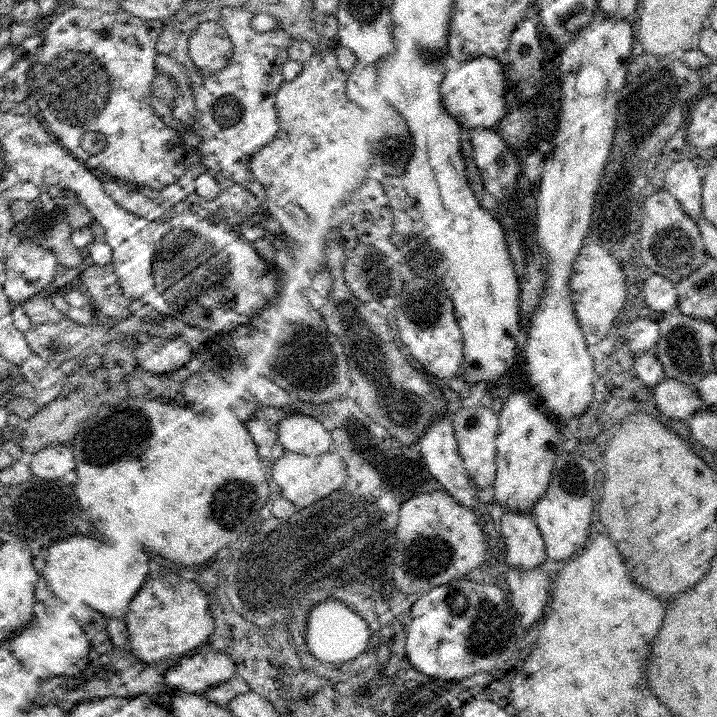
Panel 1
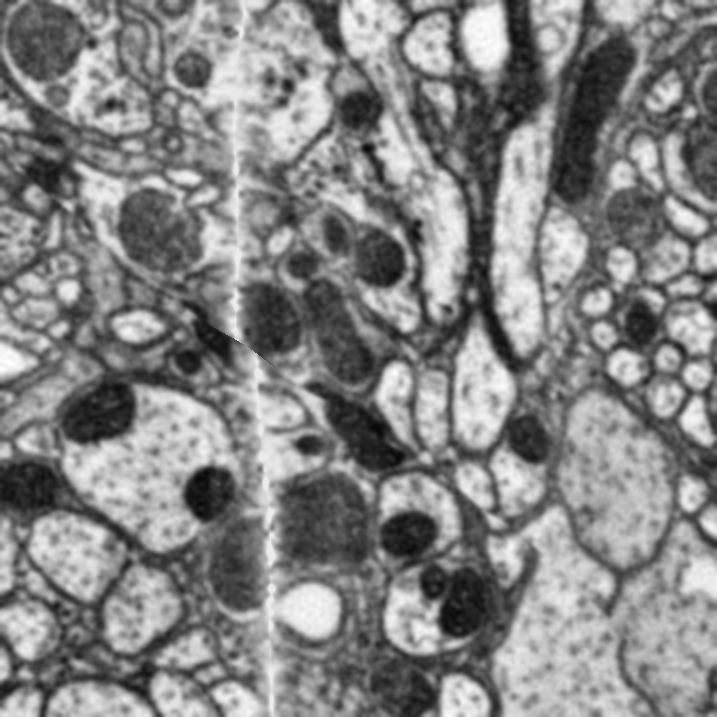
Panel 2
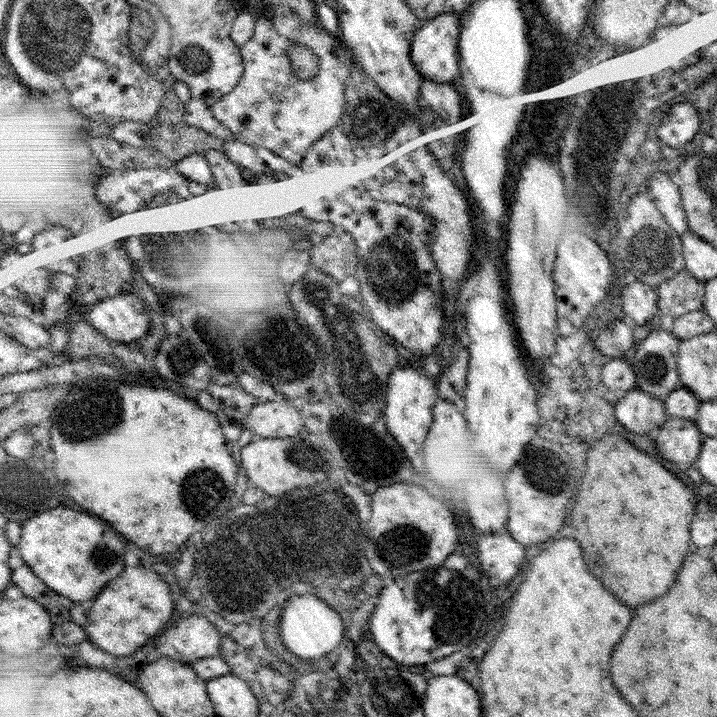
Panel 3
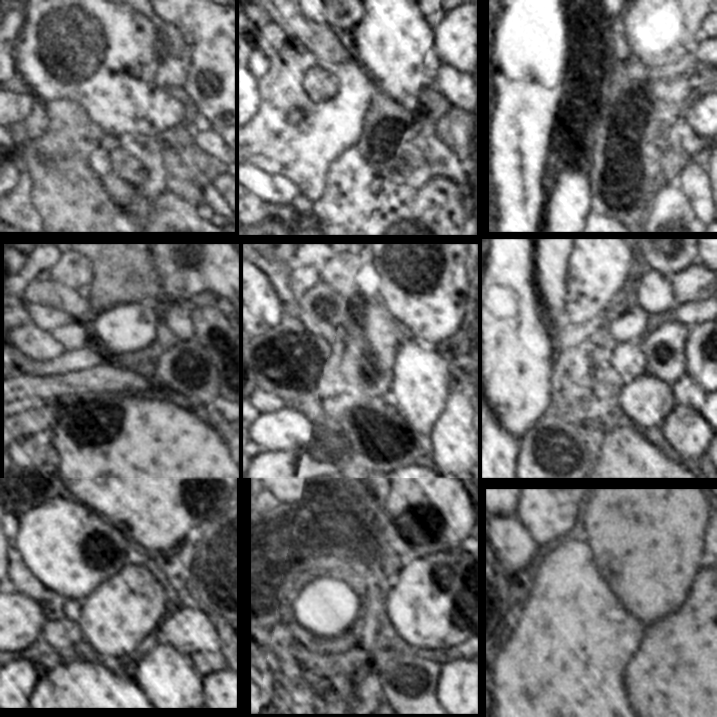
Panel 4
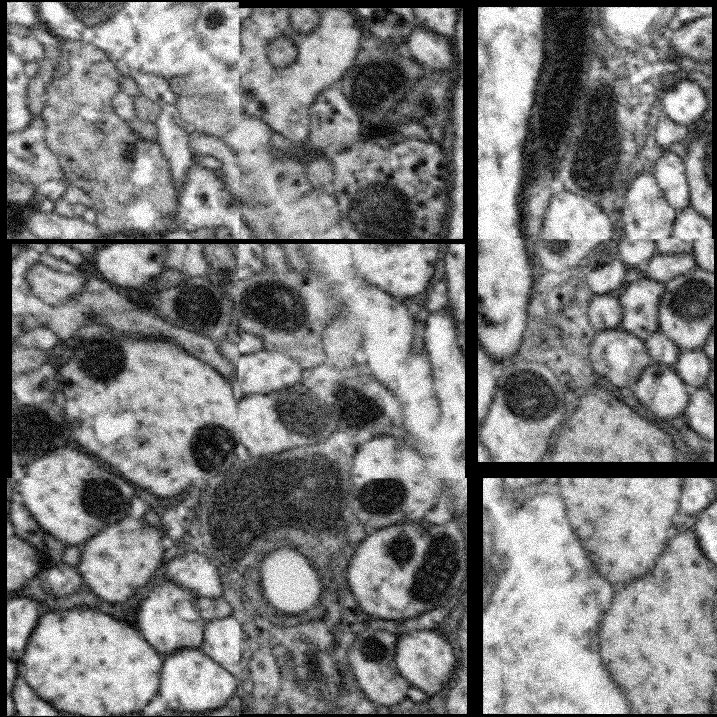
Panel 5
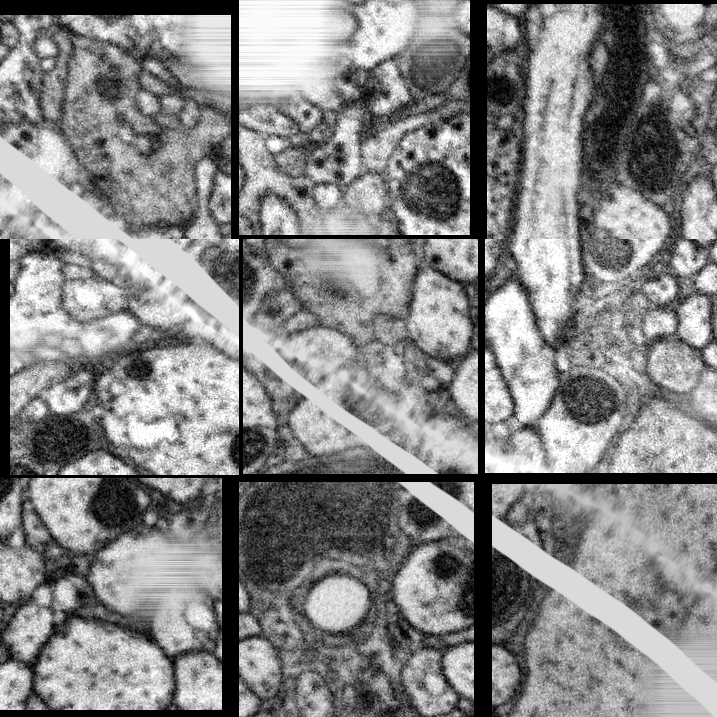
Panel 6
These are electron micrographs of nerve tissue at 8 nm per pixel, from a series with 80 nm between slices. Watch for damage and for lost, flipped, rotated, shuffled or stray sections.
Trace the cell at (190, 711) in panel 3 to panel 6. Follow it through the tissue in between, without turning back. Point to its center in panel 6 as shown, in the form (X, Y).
(184, 621)

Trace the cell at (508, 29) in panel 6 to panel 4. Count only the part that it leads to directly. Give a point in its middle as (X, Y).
(460, 89)

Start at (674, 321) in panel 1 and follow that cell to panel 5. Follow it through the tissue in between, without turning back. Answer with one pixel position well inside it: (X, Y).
(641, 303)

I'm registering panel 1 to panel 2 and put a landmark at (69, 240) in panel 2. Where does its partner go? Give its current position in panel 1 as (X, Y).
(81, 268)

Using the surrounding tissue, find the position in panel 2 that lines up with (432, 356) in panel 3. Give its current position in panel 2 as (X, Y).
(417, 331)

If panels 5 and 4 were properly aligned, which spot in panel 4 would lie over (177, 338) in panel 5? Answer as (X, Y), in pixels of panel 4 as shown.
(170, 398)

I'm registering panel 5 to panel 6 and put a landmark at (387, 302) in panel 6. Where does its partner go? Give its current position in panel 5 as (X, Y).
(337, 324)

